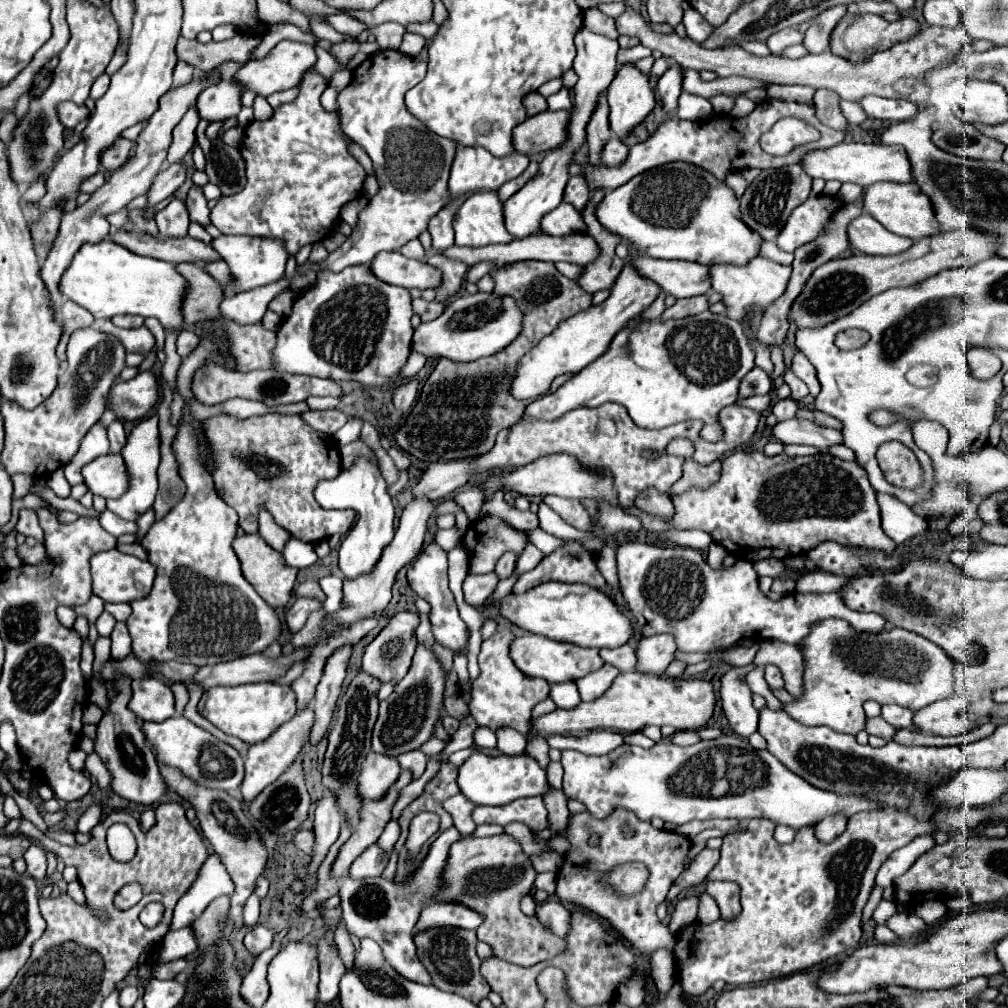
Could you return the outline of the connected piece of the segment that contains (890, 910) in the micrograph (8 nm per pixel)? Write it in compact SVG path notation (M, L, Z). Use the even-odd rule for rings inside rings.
M882 900L882 902L876 906L872 918L876 920L876 924L884 924L884 920L886 920L888 916L892 916L894 912L896 912L896 904L890 902L890 900Z

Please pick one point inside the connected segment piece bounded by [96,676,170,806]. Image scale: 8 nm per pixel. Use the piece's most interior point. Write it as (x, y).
(121, 745)

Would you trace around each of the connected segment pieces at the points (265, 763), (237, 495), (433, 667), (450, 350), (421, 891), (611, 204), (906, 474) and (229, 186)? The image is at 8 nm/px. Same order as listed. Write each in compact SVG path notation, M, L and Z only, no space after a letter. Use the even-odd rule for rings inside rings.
M308 706L304 712L298 712L290 722L282 724L268 740L250 746L246 756L246 776L240 786L244 800L252 802L258 792L262 792L268 784L272 784L280 774L288 770L288 766L296 760L296 756L302 752L304 744L308 744L308 732L312 730L312 706Z
M280 414L246 420L216 416L204 422L204 430L216 458L216 492L238 512L238 524L244 532L258 532L260 506L274 516L278 526L308 544L320 544L332 534L346 534L352 528L354 510L322 510L312 496L320 480L334 478L340 472L340 450L334 438L318 434L300 416Z
M418 644L408 674L396 684L394 692L384 702L380 702L380 714L372 734L372 750L386 756L398 756L402 752L416 750L426 740L430 740L442 716L444 680L446 672L434 650L426 648L424 644Z
M478 292L474 296L464 294L456 298L436 320L424 322L414 330L412 350L426 358L448 358L452 362L472 362L484 356L492 356L500 348L506 348L520 334L522 314L514 300L496 294Z
M450 828L442 832L430 846L428 856L422 860L422 864L406 878L406 882L386 880L382 876L368 878L368 880L352 880L352 876L340 876L340 906L342 906L342 918L346 922L346 928L350 934L358 938L370 938L376 940L378 946L384 950L386 960L394 966L396 972L400 972L404 978L430 984L430 974L424 970L420 960L416 958L416 946L412 940L412 928L420 916L420 910L424 908L424 902L428 896L432 898L436 890L440 888L440 872L444 870L450 844L460 840L460 832L456 828Z
M672 162L660 168L652 168L618 186L616 190L606 192L604 200L596 206L598 222L612 234L618 234L628 246L640 254L664 260L690 260L698 264L746 264L758 254L760 236L752 232L742 220L738 210L736 194L722 182L716 180L704 168L696 168L686 162Z
M884 442L878 448L878 464L884 478L900 488L920 488L923 470L916 456L900 442Z
M200 120L196 128L196 140L206 156L206 174L212 184L216 184L224 196L232 196L240 192L246 184L244 174L244 160L238 152L238 148L226 146L220 138L216 142L210 142L204 136L208 122Z

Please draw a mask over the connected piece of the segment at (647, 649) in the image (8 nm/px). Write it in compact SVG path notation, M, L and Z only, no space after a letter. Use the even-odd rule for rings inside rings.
M670 634L642 638L636 648L638 662L636 662L634 670L644 672L644 674L662 676L666 666L674 660L674 652L676 652L676 644Z

